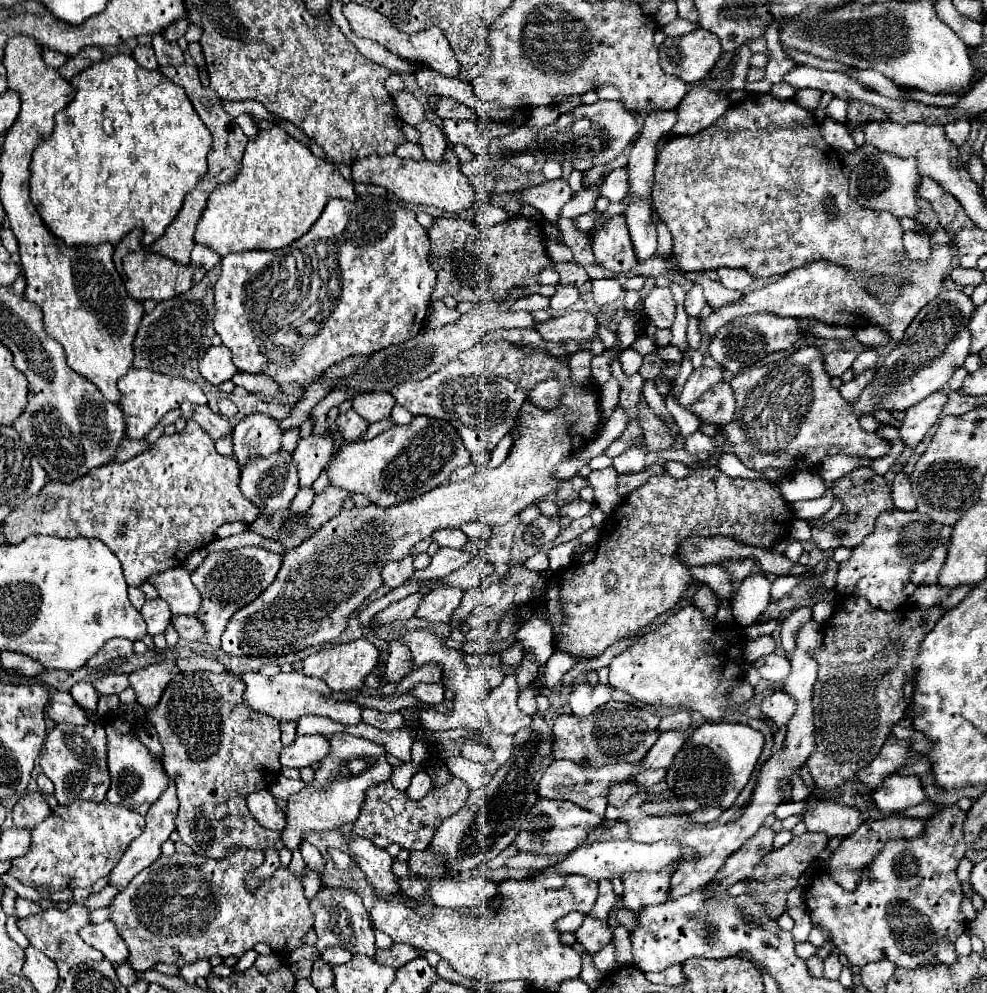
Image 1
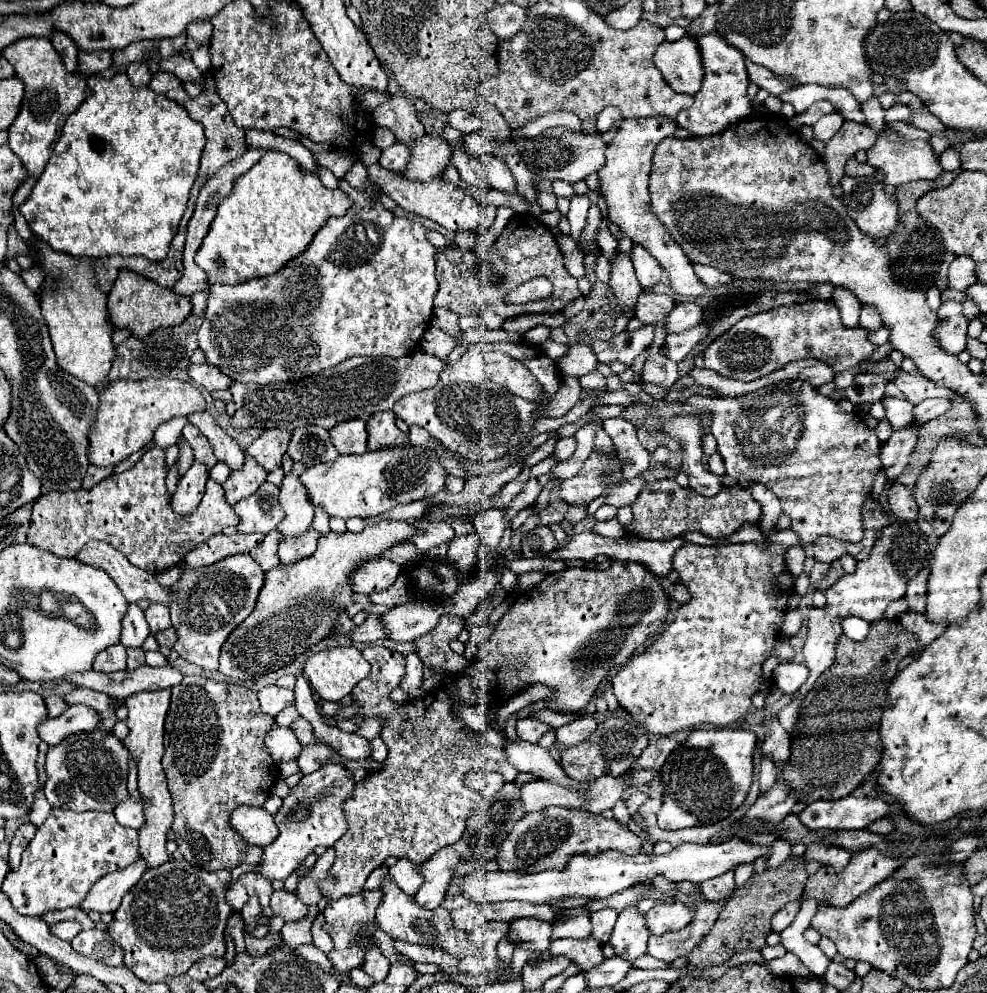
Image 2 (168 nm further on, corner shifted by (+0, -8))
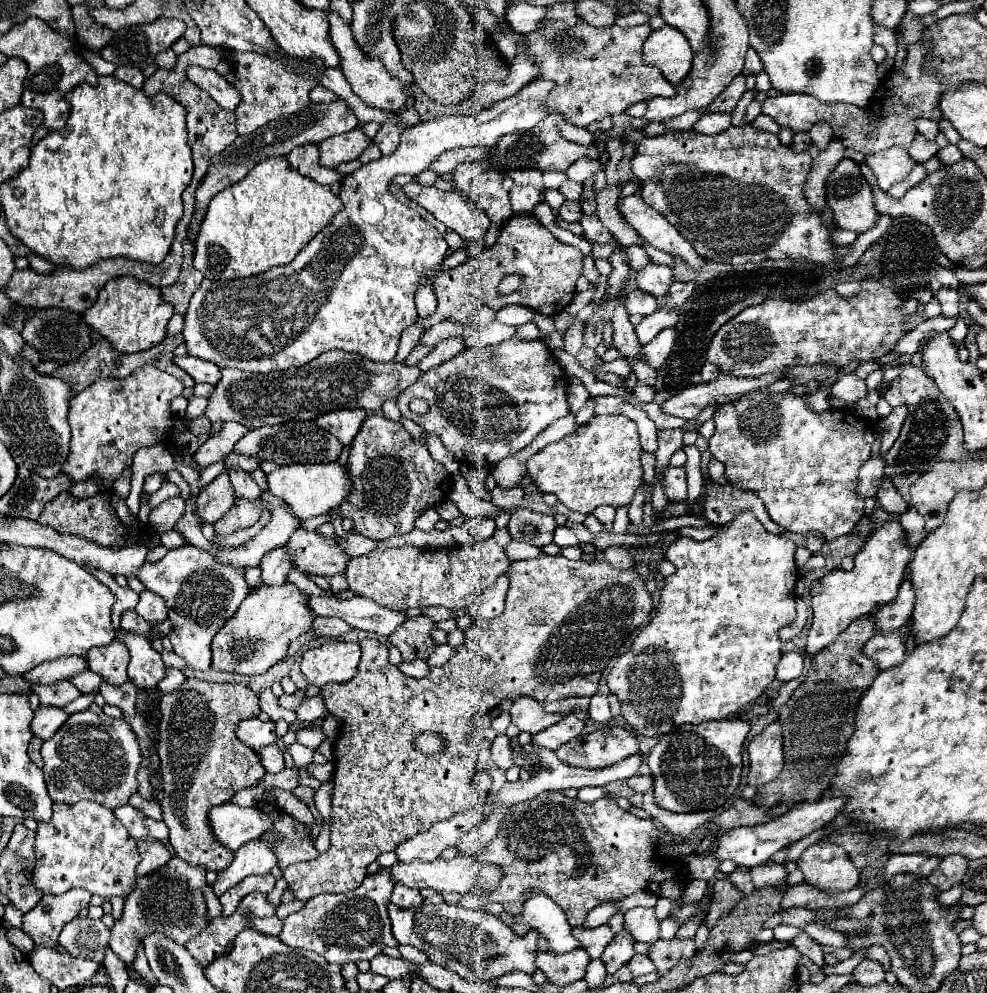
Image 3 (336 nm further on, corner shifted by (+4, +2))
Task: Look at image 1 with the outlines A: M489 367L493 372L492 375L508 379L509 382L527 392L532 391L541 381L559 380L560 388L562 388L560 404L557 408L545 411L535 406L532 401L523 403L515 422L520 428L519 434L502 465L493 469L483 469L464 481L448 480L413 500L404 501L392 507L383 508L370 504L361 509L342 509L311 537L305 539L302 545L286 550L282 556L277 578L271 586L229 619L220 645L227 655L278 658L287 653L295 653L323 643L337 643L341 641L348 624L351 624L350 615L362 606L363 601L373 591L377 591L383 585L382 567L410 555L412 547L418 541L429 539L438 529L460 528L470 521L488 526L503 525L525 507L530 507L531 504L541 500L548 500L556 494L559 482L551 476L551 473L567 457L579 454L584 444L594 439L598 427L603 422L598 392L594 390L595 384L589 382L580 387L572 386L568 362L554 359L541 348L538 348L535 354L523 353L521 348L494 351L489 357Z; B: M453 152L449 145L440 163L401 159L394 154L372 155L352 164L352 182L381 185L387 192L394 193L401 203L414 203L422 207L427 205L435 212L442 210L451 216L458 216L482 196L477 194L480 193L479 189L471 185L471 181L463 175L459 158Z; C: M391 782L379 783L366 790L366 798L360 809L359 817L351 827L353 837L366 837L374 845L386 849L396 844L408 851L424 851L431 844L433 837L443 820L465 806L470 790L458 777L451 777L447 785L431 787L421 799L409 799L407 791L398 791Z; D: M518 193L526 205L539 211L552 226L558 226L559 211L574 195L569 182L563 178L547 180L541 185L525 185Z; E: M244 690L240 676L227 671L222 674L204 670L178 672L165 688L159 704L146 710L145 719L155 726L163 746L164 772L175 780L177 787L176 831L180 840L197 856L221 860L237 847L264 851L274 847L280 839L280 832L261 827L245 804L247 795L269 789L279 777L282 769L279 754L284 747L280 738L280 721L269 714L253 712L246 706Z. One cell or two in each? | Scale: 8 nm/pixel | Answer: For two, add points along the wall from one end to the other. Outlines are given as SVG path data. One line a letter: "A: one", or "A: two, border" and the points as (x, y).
A: one
B: one
C: one
D: one
E: one

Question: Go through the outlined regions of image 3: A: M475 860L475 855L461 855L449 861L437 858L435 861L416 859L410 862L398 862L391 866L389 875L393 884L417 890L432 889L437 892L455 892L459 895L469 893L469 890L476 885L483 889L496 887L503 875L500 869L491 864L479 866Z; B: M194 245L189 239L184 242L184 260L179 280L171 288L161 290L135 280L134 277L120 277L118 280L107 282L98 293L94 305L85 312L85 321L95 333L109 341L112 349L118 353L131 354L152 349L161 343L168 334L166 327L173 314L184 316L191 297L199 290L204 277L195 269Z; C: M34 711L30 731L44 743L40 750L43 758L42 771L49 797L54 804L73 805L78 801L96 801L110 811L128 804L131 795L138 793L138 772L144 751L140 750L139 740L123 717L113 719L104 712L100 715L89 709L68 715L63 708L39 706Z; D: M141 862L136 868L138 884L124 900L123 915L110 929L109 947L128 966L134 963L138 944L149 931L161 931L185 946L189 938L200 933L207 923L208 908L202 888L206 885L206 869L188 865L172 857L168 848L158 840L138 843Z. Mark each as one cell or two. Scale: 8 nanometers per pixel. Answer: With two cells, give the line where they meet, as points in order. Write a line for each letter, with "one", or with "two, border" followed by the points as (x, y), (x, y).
A: one
B: two, border (161, 290), (161, 298), (171, 307), (173, 313)
C: two, border (68, 715), (58, 729), (44, 742)
D: two, border (171, 856), (162, 867), (138, 878)

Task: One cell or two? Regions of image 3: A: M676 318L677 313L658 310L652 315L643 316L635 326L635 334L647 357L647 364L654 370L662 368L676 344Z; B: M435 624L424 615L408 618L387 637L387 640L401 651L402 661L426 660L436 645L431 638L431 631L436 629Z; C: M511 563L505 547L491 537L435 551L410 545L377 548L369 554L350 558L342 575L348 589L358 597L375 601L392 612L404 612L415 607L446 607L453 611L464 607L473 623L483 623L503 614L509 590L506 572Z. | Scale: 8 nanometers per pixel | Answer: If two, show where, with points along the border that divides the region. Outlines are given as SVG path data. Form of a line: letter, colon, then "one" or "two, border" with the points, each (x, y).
A: two, border (673, 328), (663, 328), (649, 342), (642, 346)
B: one
C: two, border (505, 574), (477, 596), (466, 607), (467, 611)

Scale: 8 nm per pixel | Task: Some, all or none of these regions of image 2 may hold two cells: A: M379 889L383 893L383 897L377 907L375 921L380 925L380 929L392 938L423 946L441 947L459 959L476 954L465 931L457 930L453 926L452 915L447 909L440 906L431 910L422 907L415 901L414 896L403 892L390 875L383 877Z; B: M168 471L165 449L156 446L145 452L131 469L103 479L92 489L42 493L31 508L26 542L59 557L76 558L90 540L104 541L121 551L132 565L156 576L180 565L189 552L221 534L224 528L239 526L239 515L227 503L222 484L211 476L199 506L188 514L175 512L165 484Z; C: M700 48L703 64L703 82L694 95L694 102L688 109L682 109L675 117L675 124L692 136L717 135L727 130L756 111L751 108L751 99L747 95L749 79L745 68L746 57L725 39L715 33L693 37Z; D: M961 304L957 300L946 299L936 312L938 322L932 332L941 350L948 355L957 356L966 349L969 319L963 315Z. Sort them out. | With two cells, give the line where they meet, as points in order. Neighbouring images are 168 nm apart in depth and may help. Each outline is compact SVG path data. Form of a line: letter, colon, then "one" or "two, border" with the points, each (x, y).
A: one
B: one
C: one
D: one

